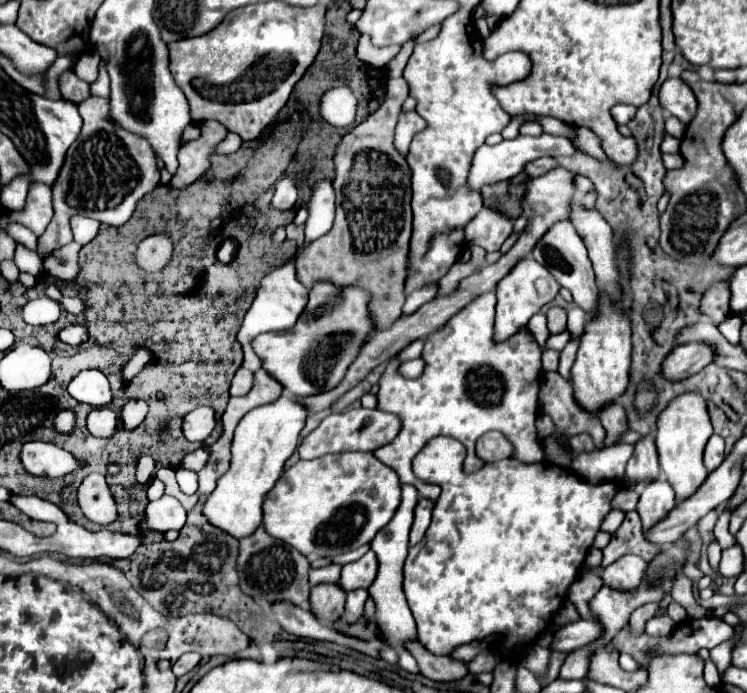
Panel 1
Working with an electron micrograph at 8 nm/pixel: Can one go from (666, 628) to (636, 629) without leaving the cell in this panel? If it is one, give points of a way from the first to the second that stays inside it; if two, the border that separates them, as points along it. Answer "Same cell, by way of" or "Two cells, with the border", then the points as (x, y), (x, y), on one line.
Two cells, with the border (645, 631), (645, 624), (658, 613)

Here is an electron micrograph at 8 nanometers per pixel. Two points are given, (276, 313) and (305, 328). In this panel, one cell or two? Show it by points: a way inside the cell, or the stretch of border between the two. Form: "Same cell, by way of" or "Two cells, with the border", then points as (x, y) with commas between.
Two cells, with the border (262, 369), (262, 360), (254, 355), (253, 340), (259, 334), (293, 328), (308, 304), (308, 291)

